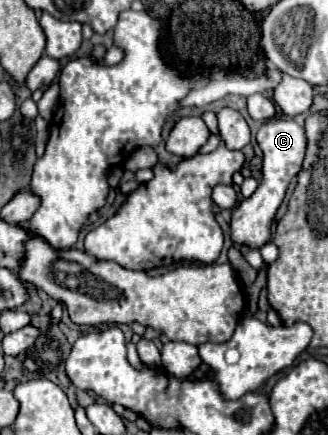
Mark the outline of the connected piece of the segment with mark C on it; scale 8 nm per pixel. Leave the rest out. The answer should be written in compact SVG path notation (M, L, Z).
M294 119L266 121L258 131L256 141L258 141L258 147L264 153L264 157L262 157L262 179L260 179L258 189L248 199L244 199L240 205L234 207L230 227L232 227L232 241L234 241L236 247L240 247L240 245L262 247L270 239L272 219L274 219L278 207L282 205L282 199L286 195L290 181L302 169L302 159L304 159L304 151L306 151L304 127L298 125Z

